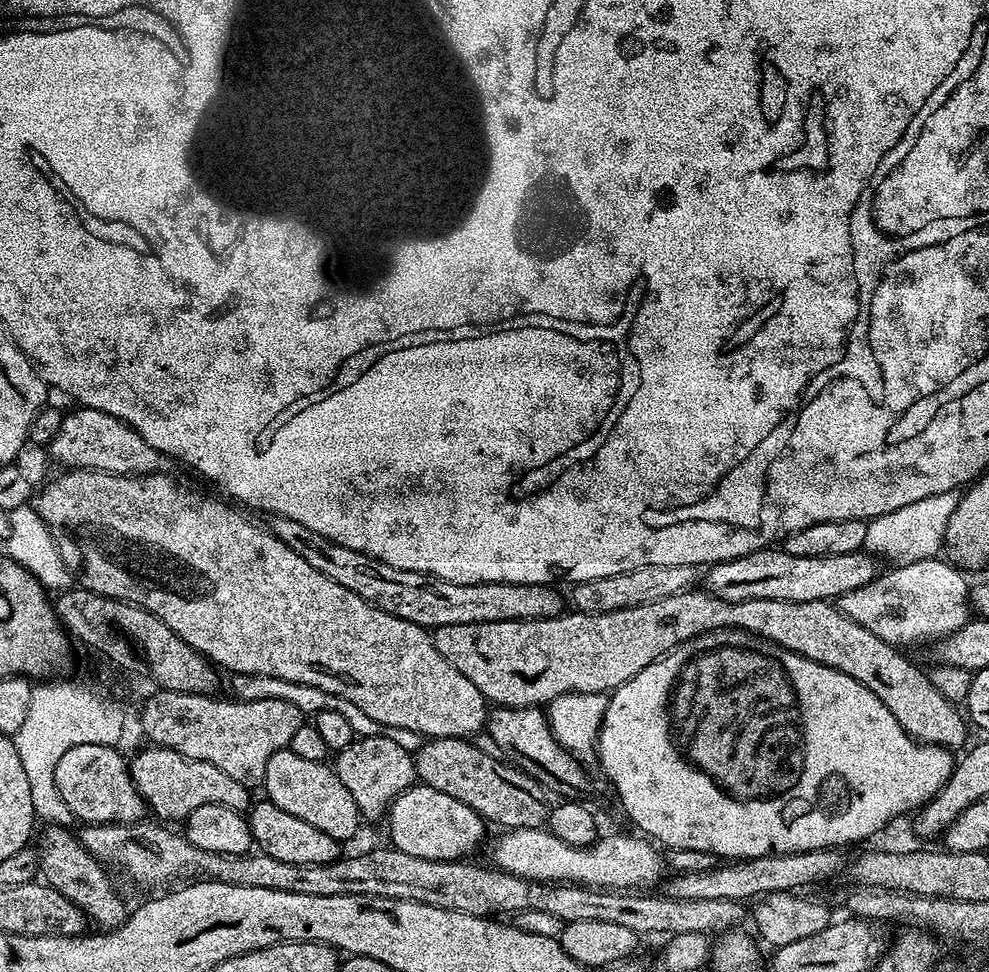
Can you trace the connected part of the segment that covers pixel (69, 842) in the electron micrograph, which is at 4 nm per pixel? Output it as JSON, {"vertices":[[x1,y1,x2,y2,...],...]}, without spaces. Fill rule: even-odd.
{"vertices":[[49,824,43,829,38,843,38,872,43,883,50,885,58,894,70,898,74,906,78,906,84,912,89,921,96,923,100,930,116,928,126,918,124,900,116,893,108,878,109,871,105,865,87,852,80,845,79,835,68,833,67,827,59,824]]}

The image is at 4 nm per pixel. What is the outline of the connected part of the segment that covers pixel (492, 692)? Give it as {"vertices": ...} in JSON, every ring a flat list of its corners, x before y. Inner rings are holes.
{"vertices":[[689,590,677,596,662,598,658,602,650,602,650,606,634,606,630,610,614,610,610,614,586,614,568,610,545,620,503,620,438,626,431,633,431,638,438,654,442,654,442,658,446,658,446,662,450,662,450,666,454,666,458,674,466,674,466,678,470,678,470,682,478,686,485,701,505,708,535,708,548,705,554,698,558,698,558,694,611,694,626,682,630,682,634,674,646,670,646,666,656,660,661,660,667,652,673,652,687,640,705,636,707,632,715,632,718,628,737,628,740,632,761,636,763,640,781,644,794,654,810,658,810,662,830,666,854,678,854,682,862,682,862,686,873,692,882,702,882,706,886,706,886,710,890,710,890,714,898,718,898,726,902,726,904,733,921,744,938,744,941,748,957,750,956,748,963,749,969,743,969,725,961,709,942,698,938,690,934,690,928,672,920,669,914,661,907,660,897,645,882,642,878,634,870,634,866,626,858,626,854,618,846,618,846,614,842,614,835,603,827,600,786,602,778,598,750,598,746,602,726,602,722,598,711,596,706,590]]}

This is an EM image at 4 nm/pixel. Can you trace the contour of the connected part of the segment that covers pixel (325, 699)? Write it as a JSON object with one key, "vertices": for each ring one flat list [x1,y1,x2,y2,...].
{"vertices":[[236,674,231,677,231,680,231,695,241,700,274,698,298,706,298,710,305,714,315,714,322,710,334,710,350,721,350,727,356,731,357,737,377,736,378,738,390,738,390,742,395,742,397,746,402,746,402,750,413,754,419,752,421,746,426,743,426,738,422,734,418,734,414,730,406,730,403,726,386,726,382,722,374,722,374,718,369,718,364,711,358,710,358,706,354,706,354,702,346,702,346,698,335,696,326,690,318,690,314,686,286,682,285,680,279,680,277,676,242,676]]}

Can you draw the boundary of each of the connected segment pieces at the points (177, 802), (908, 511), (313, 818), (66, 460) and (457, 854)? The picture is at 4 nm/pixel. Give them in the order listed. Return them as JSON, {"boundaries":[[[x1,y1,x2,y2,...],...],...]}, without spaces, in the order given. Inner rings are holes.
{"boundaries":[[[147,747,142,749,136,757,131,757,130,771,134,786,140,792,140,797,144,799,147,811,151,815,152,812,156,815,153,817,159,818,164,822,172,822,168,820,183,822,187,820,190,814,194,814,194,810,198,810,198,806,226,806,230,810,241,814,249,811,250,805,254,800,254,797,248,793,251,792,249,785,242,782,234,782,234,778,230,778,230,774,218,770,218,766,210,766,210,762,202,762,198,758,186,758,169,748]],[[959,491,933,494,931,498,921,498,919,502,910,502,910,506,890,510,890,514,882,514,867,521,868,529,863,551,875,556,877,561,889,560,887,563,892,566,939,557,944,548,944,535,950,522,950,514,958,510,960,497]],[[287,747,266,762,262,791,278,810,286,810,286,814,294,814,294,818,302,818,302,822,310,822,310,826,318,826,322,834,330,834,337,842,354,839,362,825,358,802,354,802,354,794,342,786,342,778,338,778,335,767,322,760,309,762,298,758,298,754]],[[76,406,73,409,72,413,69,411,65,415,62,426,58,426,58,434,54,434,54,438,46,446,46,452,49,452,58,463,64,464,60,466,68,470,85,468,86,470,118,474,119,476,153,476,156,472,169,471,169,457,162,455,158,450,154,450,154,446,150,446,150,442,146,442,142,438,142,434,138,434,126,422,122,422,102,410,83,406]],[[415,783,396,798,386,813,391,847,427,860,464,860,484,840,486,821,458,798]]]}

